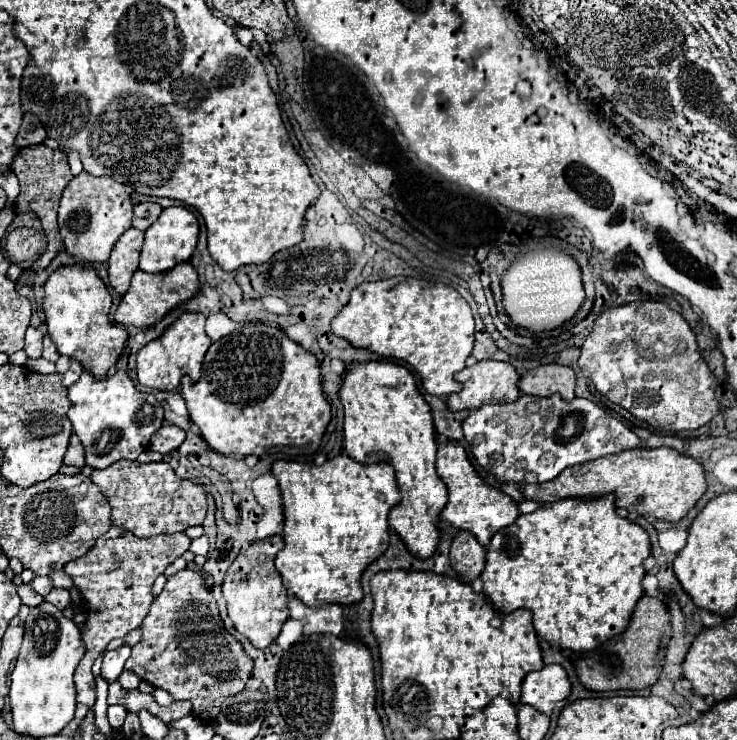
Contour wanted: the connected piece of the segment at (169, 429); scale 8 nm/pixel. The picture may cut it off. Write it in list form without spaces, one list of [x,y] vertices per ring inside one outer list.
[[[163,425],[157,431],[157,435],[151,437],[149,449],[157,451],[161,455],[167,455],[167,453],[175,451],[183,441],[185,441],[185,431],[181,427],[177,427],[177,425]]]

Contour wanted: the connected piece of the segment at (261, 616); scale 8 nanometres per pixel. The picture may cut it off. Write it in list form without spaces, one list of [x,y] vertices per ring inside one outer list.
[[[281,535],[253,541],[247,549],[243,549],[237,555],[233,565],[227,569],[227,573],[223,577],[223,585],[221,585],[223,599],[227,603],[227,613],[235,625],[235,629],[241,635],[245,635],[251,641],[251,645],[257,649],[265,649],[267,645],[271,645],[279,637],[281,627],[289,617],[287,589],[281,581],[279,571],[273,565],[275,555],[281,549],[283,549]]]

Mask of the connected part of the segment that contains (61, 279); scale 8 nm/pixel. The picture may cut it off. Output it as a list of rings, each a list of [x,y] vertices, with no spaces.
[[[61,267],[45,283],[45,315],[51,341],[61,355],[77,359],[87,373],[103,379],[119,361],[127,345],[127,331],[109,321],[111,295],[93,267]]]

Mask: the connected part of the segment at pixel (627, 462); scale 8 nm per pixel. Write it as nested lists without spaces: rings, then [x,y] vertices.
[[[641,447],[569,467],[561,475],[557,475],[557,479],[539,485],[521,485],[521,491],[525,499],[533,499],[541,505],[555,503],[567,497],[599,497],[615,493],[617,495],[615,505],[627,509],[629,513],[633,511],[643,517],[653,517],[667,523],[679,523],[703,497],[703,493],[707,491],[707,481],[705,481],[705,469],[697,459],[687,457],[669,447],[659,447],[659,449]]]

